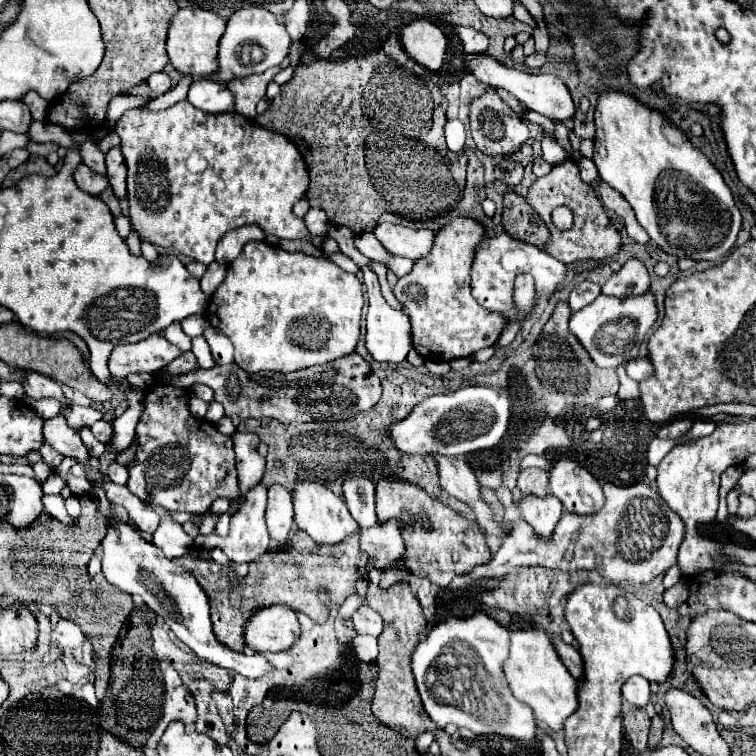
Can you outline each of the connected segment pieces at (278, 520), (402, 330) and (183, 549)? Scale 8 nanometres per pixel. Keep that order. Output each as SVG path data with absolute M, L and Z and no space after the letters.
M275 484L269 488L269 502L267 502L267 528L269 536L277 544L285 544L287 536L290 535L291 528L296 525L293 520L293 504L291 504L291 494Z
M365 268L365 270L361 270L361 272L363 272L363 282L365 282L365 286L367 286L367 294L369 294L365 346L367 346L369 354L371 354L377 362L399 364L399 362L405 360L407 352L413 348L413 346L411 346L411 324L409 324L409 318L407 318L403 312L391 308L391 306L385 302L375 272L371 272L369 268Z
M163 516L155 534L153 534L153 544L163 550L167 558L179 558L185 556L193 550L193 538L185 534L183 526L173 520L171 516Z

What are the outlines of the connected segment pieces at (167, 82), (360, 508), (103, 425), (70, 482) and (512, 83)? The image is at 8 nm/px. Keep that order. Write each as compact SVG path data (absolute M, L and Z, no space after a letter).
M159 72L159 74L151 74L149 80L147 80L149 88L155 92L155 94L165 94L167 90L171 90L171 78L165 74L165 72Z
M351 474L343 484L343 492L345 492L345 502L349 506L349 512L361 528L369 528L377 524L377 516L373 508L375 486L371 478Z
M99 420L99 422L95 422L93 426L91 426L91 432L93 432L93 436L99 440L99 442L107 442L109 438L111 438L111 434L113 434L113 426L109 424L109 422L105 422L105 420Z
M65 479L71 493L75 496L80 496L89 492L91 485L87 480L80 479Z
M487 54L469 56L467 70L473 76L477 76L477 80L483 82L483 84L489 84L493 88L505 88L523 106L547 116L551 122L565 122L565 120L573 118L573 114L575 114L575 102L573 102L567 86L563 84L561 78L557 78L553 74L527 74L527 72L521 72L521 70L515 70L515 68L507 68L507 66L503 66L501 62L497 62L495 58L491 58Z

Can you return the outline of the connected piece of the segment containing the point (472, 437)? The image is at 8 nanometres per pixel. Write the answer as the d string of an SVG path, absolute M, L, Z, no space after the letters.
M485 386L459 388L451 394L431 396L423 404L419 404L415 412L407 416L407 420L391 426L391 440L409 456L425 456L431 452L443 452L443 456L469 454L495 446L507 432L509 416L511 404L505 394L499 394L497 390Z

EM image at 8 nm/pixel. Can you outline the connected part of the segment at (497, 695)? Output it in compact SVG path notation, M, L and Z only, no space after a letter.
M483 612L471 618L447 618L433 626L411 658L425 712L445 728L447 724L469 728L473 734L497 734L519 742L531 742L537 720L527 704L519 702L507 686L503 664L509 656L509 630Z

